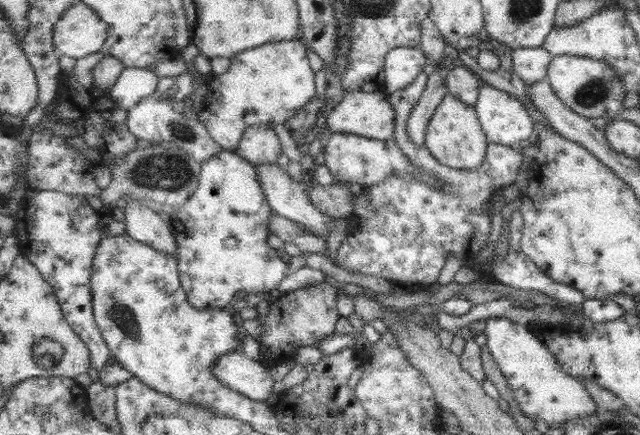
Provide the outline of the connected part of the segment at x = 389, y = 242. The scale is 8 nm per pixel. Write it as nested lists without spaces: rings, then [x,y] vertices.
[[[419,73],[419,77],[405,89],[390,93],[390,100],[396,113],[396,132],[394,139],[401,151],[425,173],[436,175],[442,181],[442,190],[430,188],[422,184],[417,178],[399,178],[391,176],[380,184],[364,187],[359,193],[355,193],[354,210],[348,227],[348,236],[342,241],[337,251],[336,266],[353,274],[360,273],[365,276],[375,276],[383,278],[394,285],[405,290],[418,290],[421,286],[431,285],[437,282],[439,272],[445,262],[447,254],[457,256],[461,266],[473,270],[479,275],[480,279],[491,278],[495,283],[514,287],[515,289],[527,289],[527,291],[537,291],[543,293],[552,300],[565,303],[576,303],[580,305],[585,299],[578,289],[573,289],[569,285],[555,283],[548,279],[523,255],[520,250],[509,251],[505,253],[503,261],[495,263],[495,259],[489,258],[489,261],[480,261],[477,257],[479,251],[487,243],[489,229],[491,229],[490,217],[483,210],[482,205],[486,205],[492,194],[502,186],[513,184],[517,169],[521,165],[522,152],[511,148],[508,145],[499,145],[488,142],[482,163],[473,169],[453,169],[451,166],[440,164],[425,146],[418,146],[408,132],[408,119],[412,109],[418,104],[419,96],[422,95],[423,88],[426,87],[425,73]]]

